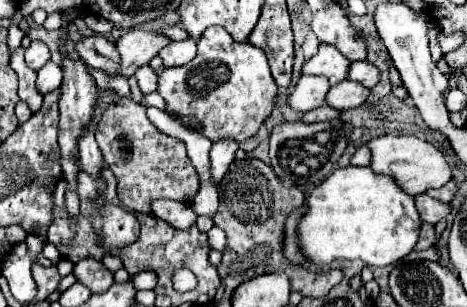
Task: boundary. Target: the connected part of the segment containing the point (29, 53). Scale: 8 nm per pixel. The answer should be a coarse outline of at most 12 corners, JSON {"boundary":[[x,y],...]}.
{"boundary":[[32,40],[26,50],[26,64],[40,70],[50,60],[44,42]]}

